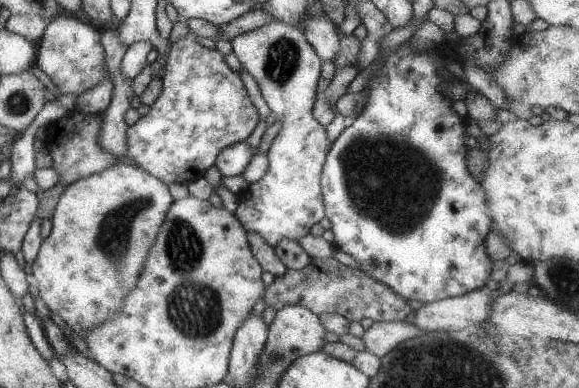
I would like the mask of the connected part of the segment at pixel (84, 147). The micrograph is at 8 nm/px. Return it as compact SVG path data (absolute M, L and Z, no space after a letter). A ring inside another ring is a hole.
M77 109L71 110L65 118L62 117L54 123L46 125L47 137L43 142L46 147L50 148L53 169L59 173L57 184L63 183L65 187L69 187L83 177L101 173L103 169L109 169L109 167L117 165L117 157L103 151L97 143L101 125L103 125L101 114L80 113Z

